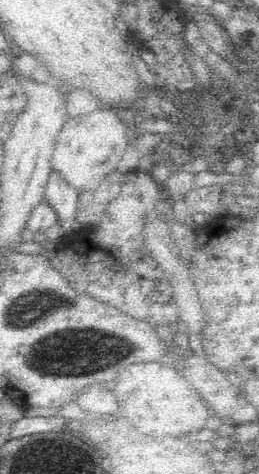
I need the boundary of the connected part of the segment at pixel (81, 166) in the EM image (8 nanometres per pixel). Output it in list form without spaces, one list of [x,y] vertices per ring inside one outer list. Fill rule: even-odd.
[[[104,107],[94,111],[90,117],[68,119],[54,147],[52,169],[56,169],[78,192],[94,189],[106,179],[110,171],[118,167],[120,159],[124,157],[128,141],[131,141],[126,133],[128,133],[126,123],[120,119],[116,108]]]

